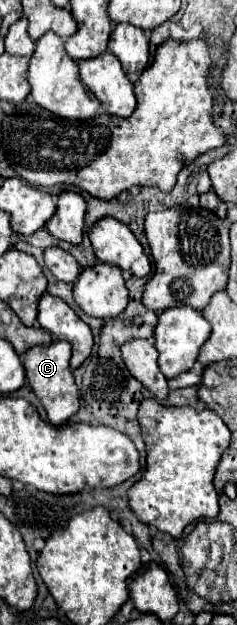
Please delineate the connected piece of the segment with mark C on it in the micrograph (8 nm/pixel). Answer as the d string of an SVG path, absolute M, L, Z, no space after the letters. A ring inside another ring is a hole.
M56 340L48 346L30 348L30 352L24 354L24 362L22 362L26 368L26 380L32 386L38 400L42 402L42 406L48 414L48 420L54 426L66 424L80 408L80 392L76 388L68 360L70 360L70 344L64 340Z

